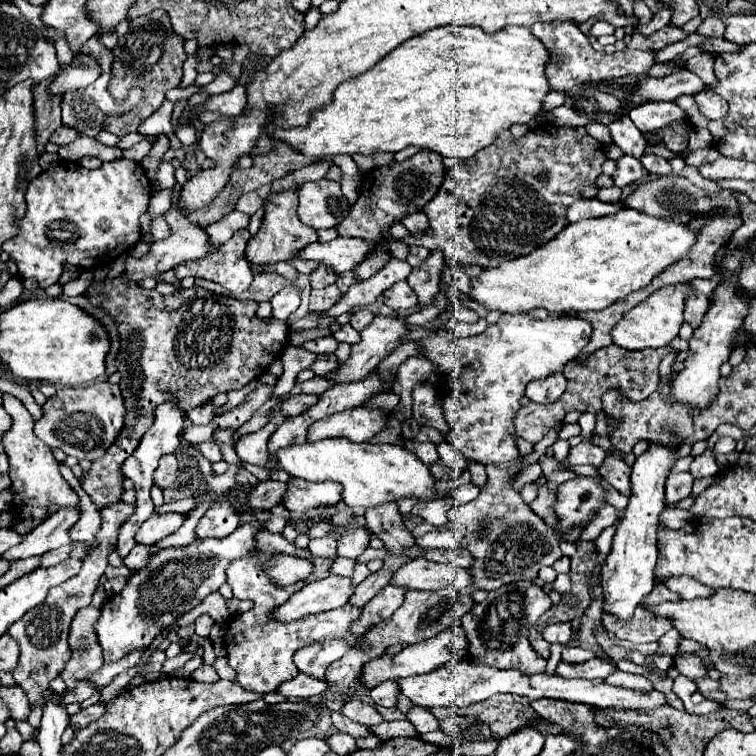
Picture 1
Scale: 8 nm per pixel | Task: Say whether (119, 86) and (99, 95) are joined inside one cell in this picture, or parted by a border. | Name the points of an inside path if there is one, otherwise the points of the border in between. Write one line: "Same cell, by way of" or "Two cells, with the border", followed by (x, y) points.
Two cells, with the border (139, 88), (130, 89), (128, 96), (125, 99), (116, 99), (110, 93), (109, 90), (110, 81), (113, 79), (112, 68)

